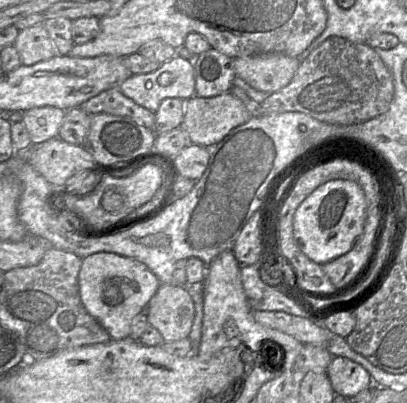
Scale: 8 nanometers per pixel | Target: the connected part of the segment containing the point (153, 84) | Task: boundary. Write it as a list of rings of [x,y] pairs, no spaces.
[[[174,56],[154,72],[133,74],[121,85],[121,92],[138,105],[155,113],[165,98],[190,99],[195,95],[193,64]]]

